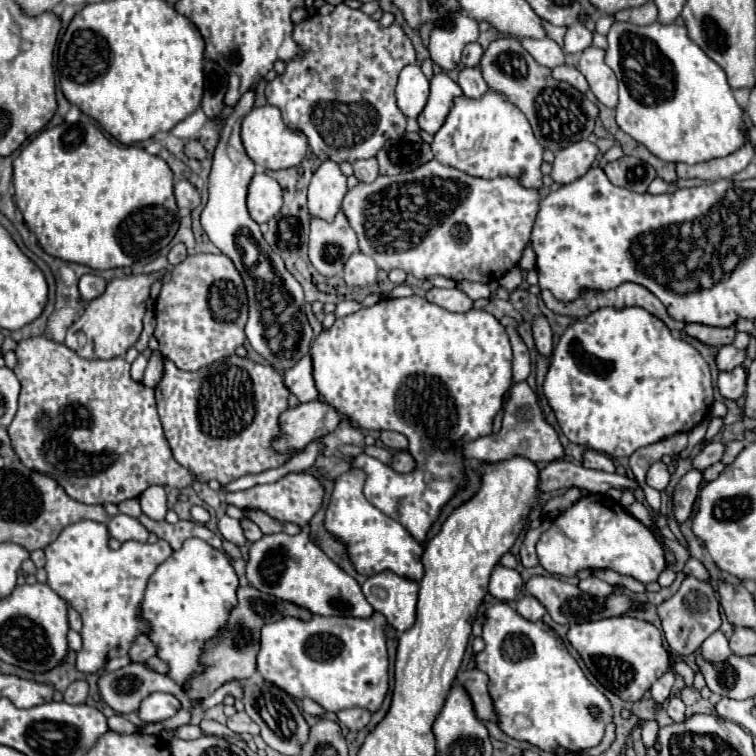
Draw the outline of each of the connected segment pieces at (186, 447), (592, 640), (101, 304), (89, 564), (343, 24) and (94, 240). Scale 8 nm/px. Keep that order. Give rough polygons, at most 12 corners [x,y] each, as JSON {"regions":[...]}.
{"regions":[[[229,356],[155,388],[173,458],[221,486],[271,450],[289,390]],[[615,616],[569,628],[595,680],[627,702],[669,670],[663,632]],[[165,270],[113,278],[65,344],[91,359],[139,340],[149,288]],[[105,524],[45,548],[47,584],[83,620],[77,670],[127,656],[165,540],[109,550]],[[339,4],[295,24],[265,88],[317,158],[405,132],[397,24]],[[89,122],[13,160],[39,246],[129,268],[181,222],[167,162]]]}

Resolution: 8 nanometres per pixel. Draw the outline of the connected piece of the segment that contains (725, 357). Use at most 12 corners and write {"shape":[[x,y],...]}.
{"shape":[[733,344],[719,348],[715,364],[719,372],[731,372],[743,362],[745,350]]}

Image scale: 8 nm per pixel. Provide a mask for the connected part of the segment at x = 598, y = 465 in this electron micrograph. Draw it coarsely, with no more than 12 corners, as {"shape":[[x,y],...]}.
{"shape":[[587,450],[583,466],[603,472],[615,472],[607,454]]}

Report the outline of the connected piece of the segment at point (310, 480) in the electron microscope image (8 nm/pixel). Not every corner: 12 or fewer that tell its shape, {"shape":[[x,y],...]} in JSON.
{"shape":[[307,472],[273,484],[227,492],[241,510],[263,510],[305,526],[321,508],[325,488]]}

